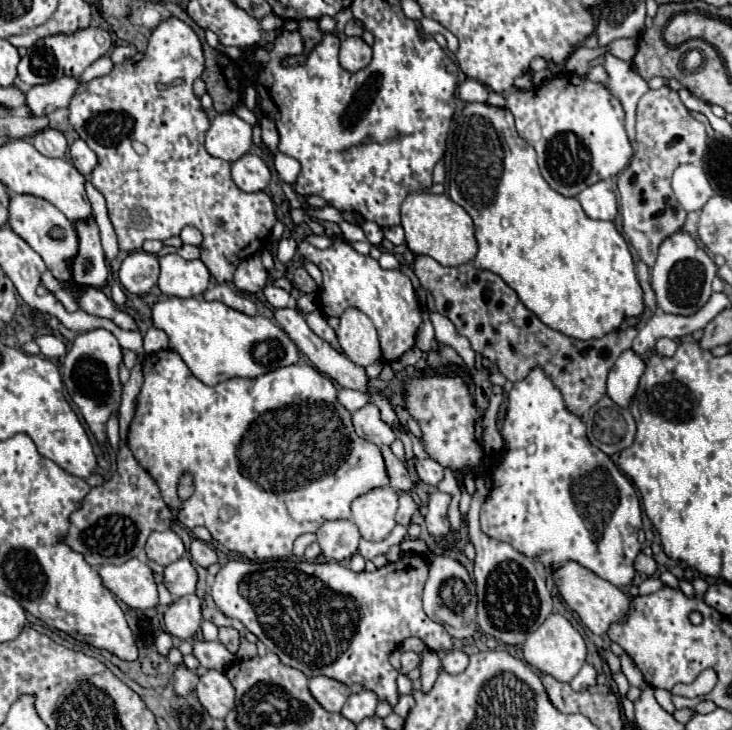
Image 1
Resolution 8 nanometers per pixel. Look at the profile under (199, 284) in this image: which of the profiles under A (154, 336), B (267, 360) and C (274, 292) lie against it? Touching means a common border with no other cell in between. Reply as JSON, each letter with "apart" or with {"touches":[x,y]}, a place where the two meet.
{"A":"apart","B":{"touches":[180,297]},"C":"apart"}

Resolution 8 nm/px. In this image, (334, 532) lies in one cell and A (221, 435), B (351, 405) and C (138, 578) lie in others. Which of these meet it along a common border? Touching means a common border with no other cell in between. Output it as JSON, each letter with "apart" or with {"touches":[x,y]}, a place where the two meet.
{"A":{"touches":[329,520]},"B":"apart","C":"apart"}

